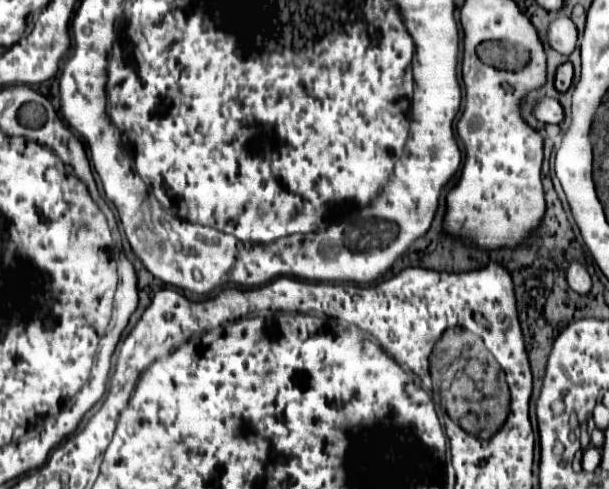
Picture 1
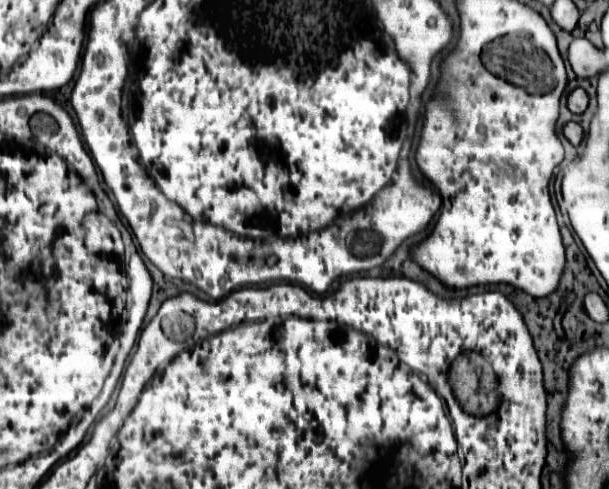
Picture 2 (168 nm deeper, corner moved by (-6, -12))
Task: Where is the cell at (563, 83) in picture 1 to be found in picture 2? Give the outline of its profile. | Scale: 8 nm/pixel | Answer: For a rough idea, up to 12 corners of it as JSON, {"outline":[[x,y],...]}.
{"outline":[[583,88],[571,90],[567,106],[573,114],[585,112],[587,92]]}

